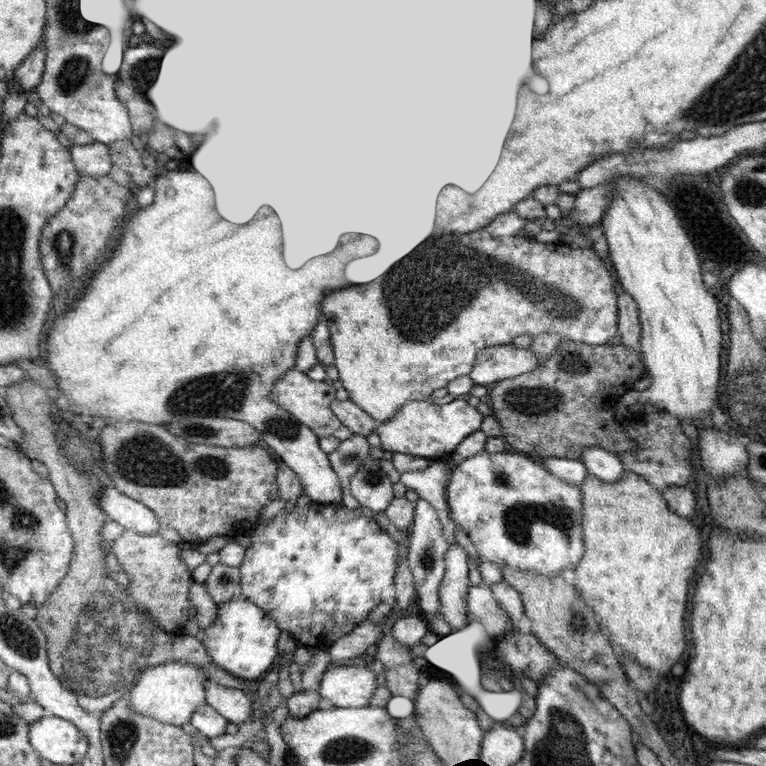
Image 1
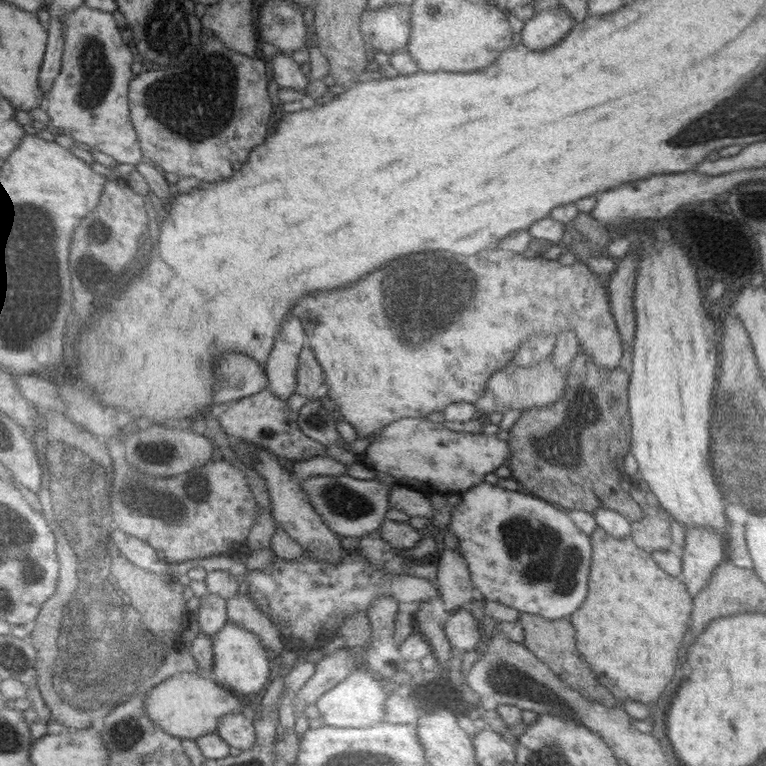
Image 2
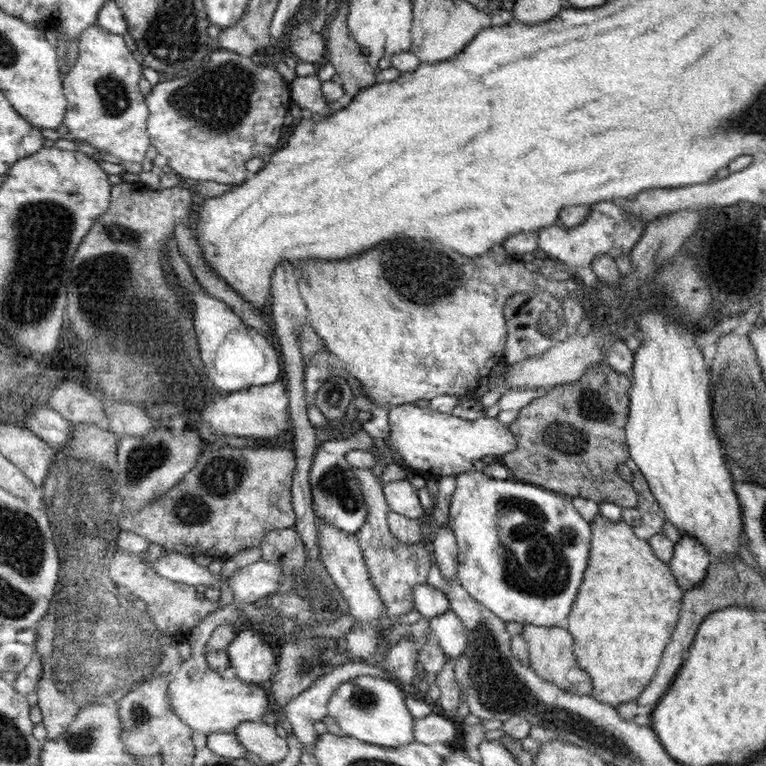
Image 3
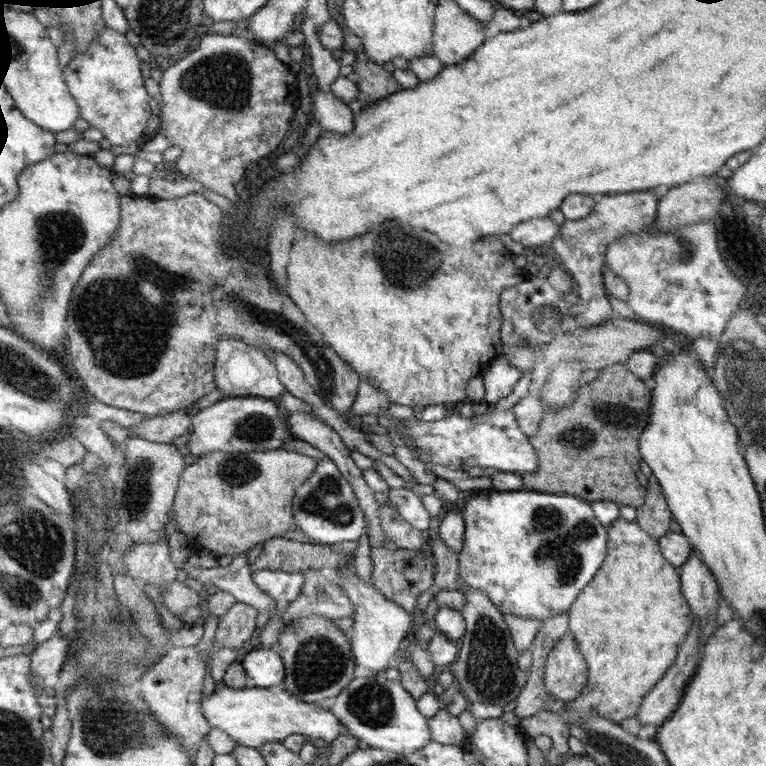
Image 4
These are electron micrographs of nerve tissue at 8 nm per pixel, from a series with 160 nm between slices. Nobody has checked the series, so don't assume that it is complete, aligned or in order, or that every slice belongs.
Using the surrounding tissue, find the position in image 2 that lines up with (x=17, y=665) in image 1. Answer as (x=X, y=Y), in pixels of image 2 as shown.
(x=5, y=682)

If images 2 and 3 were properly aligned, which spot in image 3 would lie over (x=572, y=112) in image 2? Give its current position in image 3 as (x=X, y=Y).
(x=562, y=106)

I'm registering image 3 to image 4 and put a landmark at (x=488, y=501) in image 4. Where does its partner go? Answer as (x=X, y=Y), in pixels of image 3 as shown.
(x=487, y=492)

